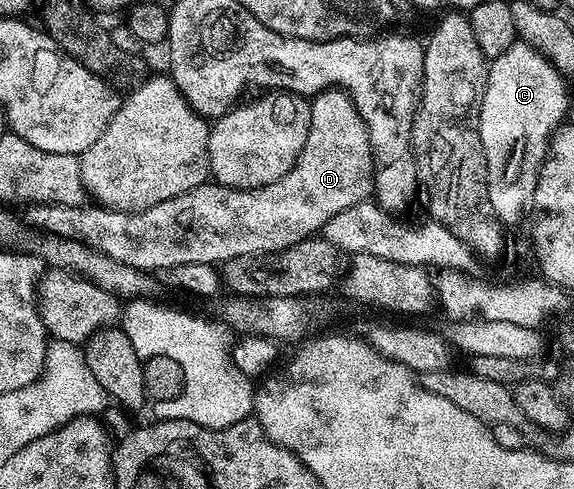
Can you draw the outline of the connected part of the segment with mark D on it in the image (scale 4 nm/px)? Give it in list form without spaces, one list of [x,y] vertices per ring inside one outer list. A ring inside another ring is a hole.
[[[326,88],[324,92],[320,92],[318,96],[311,100],[311,138],[309,147],[305,149],[302,156],[299,157],[299,163],[291,167],[289,174],[285,174],[285,178],[281,178],[275,184],[261,186],[260,188],[240,188],[238,190],[232,190],[223,187],[222,184],[204,182],[198,184],[197,187],[193,190],[189,190],[185,194],[177,194],[177,198],[169,198],[165,202],[157,202],[157,206],[149,206],[143,212],[116,212],[114,208],[108,208],[106,206],[87,208],[88,206],[80,206],[77,204],[33,204],[26,209],[27,216],[25,215],[25,220],[32,229],[38,230],[40,233],[48,236],[60,236],[61,238],[67,238],[73,242],[79,242],[85,246],[89,246],[93,250],[97,250],[101,254],[105,254],[109,258],[113,258],[117,262],[125,262],[125,266],[133,266],[142,272],[156,274],[155,272],[161,271],[162,268],[177,270],[181,266],[189,266],[190,264],[213,264],[222,266],[237,255],[251,255],[254,252],[283,252],[287,248],[297,246],[298,243],[306,240],[306,238],[312,234],[318,233],[329,222],[329,218],[333,218],[333,214],[341,214],[341,210],[349,210],[349,206],[357,206],[357,202],[368,199],[368,197],[372,195],[372,192],[373,148],[369,143],[367,123],[363,120],[354,101],[351,100],[350,94],[341,88]]]

